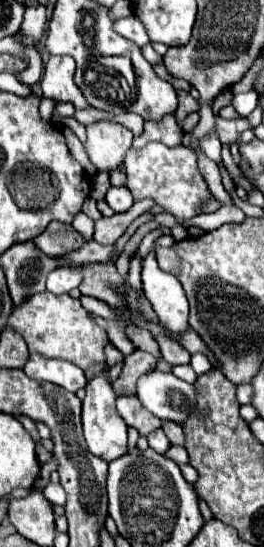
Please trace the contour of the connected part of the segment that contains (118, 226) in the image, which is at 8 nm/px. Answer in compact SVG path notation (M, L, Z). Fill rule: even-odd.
M142 199L136 201L128 211L124 213L114 213L112 217L102 217L100 221L96 221L96 231L94 231L94 241L102 243L102 245L112 245L118 237L124 235L124 231L128 229L128 225L138 219L144 211L152 209L156 203L152 203L152 199Z

